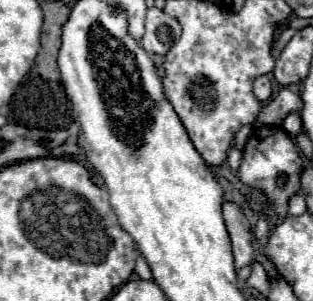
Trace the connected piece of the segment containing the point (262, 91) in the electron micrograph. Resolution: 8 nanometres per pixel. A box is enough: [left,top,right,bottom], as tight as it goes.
[254,76,272,104]

